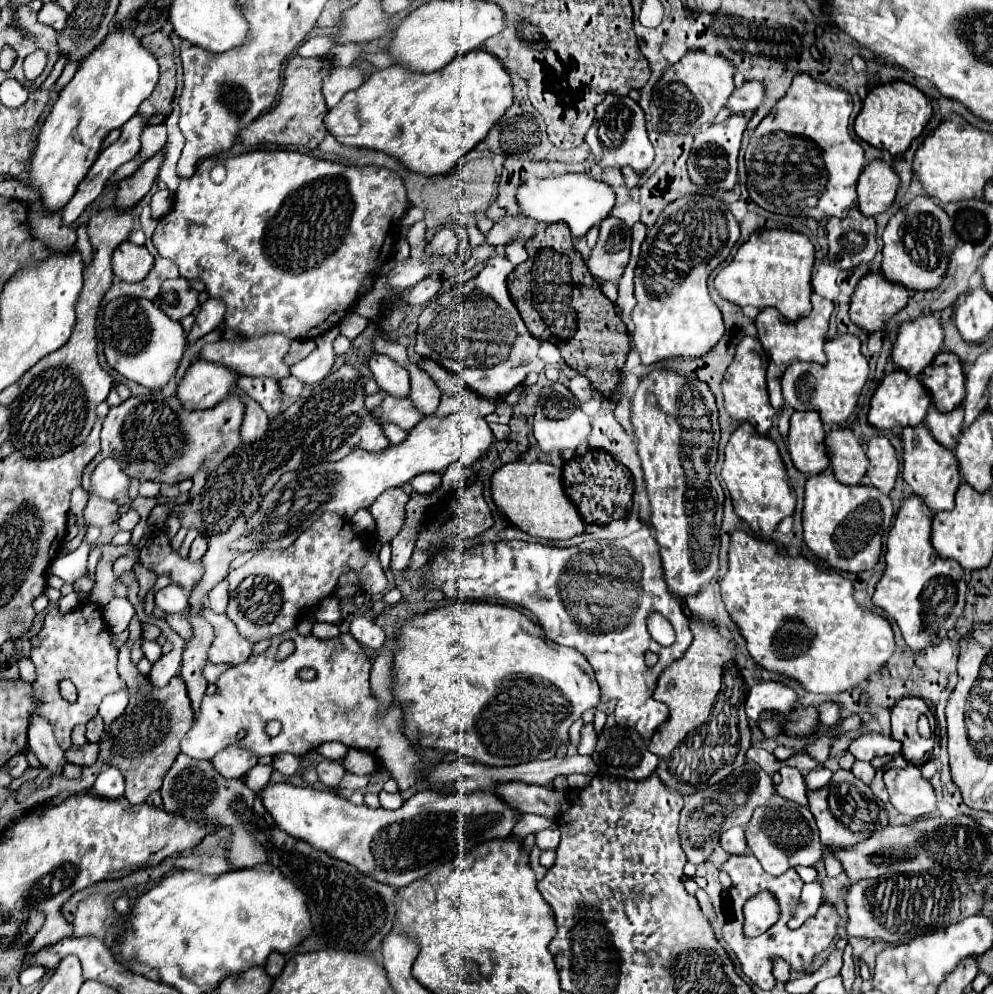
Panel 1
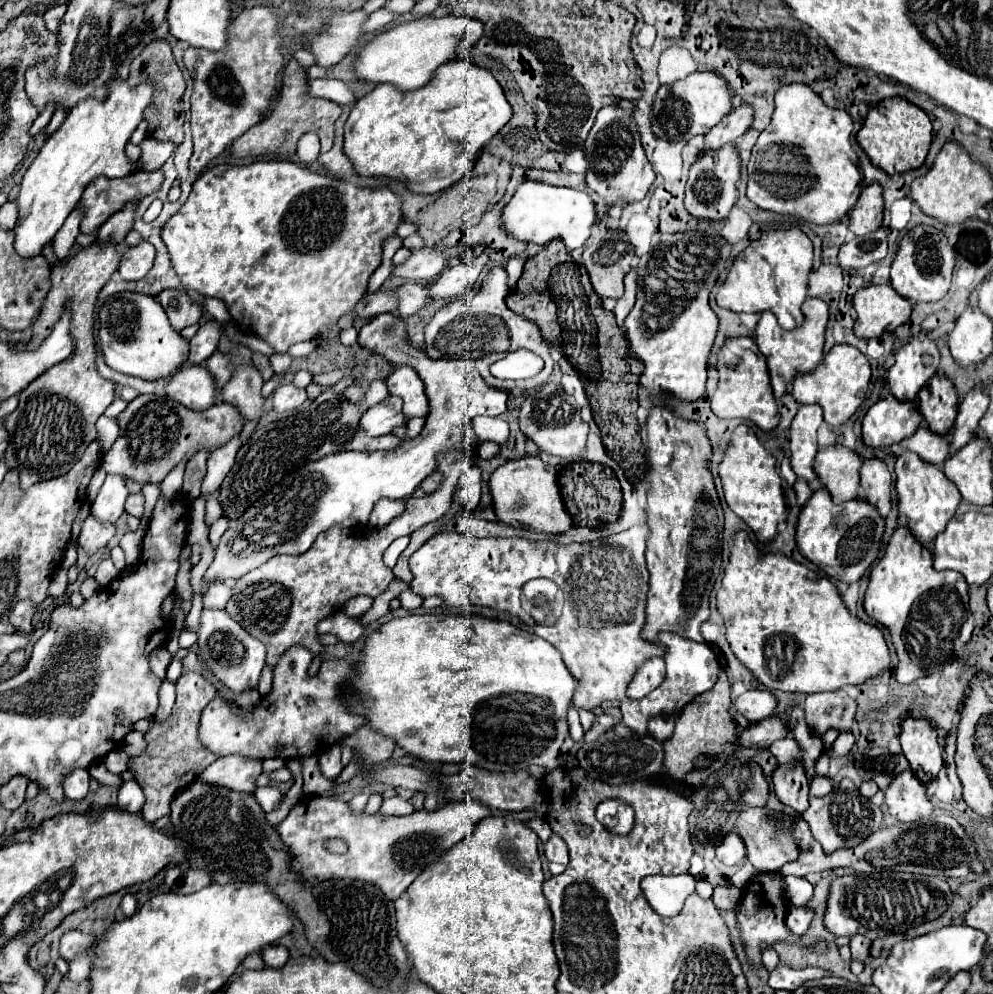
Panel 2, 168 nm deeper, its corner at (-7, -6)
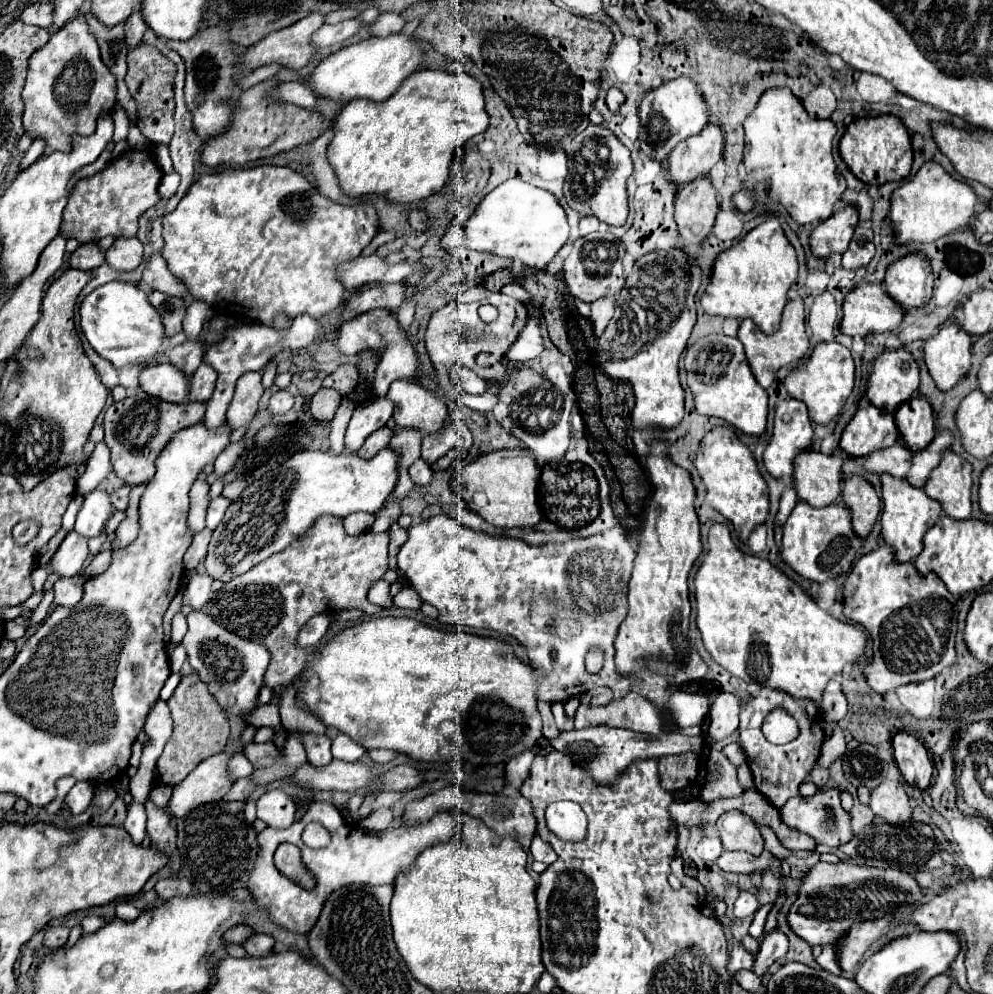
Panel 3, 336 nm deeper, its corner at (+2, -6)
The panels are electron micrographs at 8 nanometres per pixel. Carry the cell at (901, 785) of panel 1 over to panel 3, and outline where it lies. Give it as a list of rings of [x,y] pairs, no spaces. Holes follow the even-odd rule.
[[[883,781],[871,793],[869,807],[887,823],[905,823],[911,817],[911,803],[901,781]]]

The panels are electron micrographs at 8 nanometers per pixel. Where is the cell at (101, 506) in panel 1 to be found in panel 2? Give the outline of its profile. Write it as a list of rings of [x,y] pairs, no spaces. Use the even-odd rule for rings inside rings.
[[[88,517],[82,523],[78,543],[88,553],[88,557],[92,557],[94,553],[98,553],[100,549],[106,547],[106,543],[112,539],[112,535],[114,535],[112,523],[100,523],[100,521],[94,521],[92,517]]]

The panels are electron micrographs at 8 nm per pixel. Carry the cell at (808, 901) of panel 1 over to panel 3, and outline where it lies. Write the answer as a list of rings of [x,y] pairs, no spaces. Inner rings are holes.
[[[773,929],[773,931],[765,933],[763,939],[761,939],[761,951],[757,953],[755,973],[759,977],[763,973],[767,973],[771,963],[775,963],[777,959],[785,957],[787,951],[789,951],[789,939],[787,939],[787,935],[781,929]]]

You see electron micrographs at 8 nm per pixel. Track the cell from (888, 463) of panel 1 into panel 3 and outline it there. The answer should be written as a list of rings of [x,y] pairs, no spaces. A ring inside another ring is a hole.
[[[859,475],[845,477],[843,481],[843,503],[853,511],[853,529],[859,537],[867,537],[877,521],[881,499],[875,487]]]

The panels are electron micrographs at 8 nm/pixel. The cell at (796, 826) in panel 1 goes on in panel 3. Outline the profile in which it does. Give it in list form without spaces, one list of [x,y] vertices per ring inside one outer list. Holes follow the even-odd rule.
[[[727,811],[717,819],[717,829],[727,851],[747,851],[761,855],[765,839],[759,833],[757,823],[741,811]]]

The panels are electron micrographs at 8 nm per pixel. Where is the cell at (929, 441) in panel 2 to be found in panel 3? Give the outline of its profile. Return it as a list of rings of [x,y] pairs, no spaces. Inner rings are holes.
[[[897,441],[895,445],[883,451],[875,451],[875,455],[869,455],[865,459],[865,469],[879,475],[889,473],[893,477],[905,477],[911,469],[911,459],[913,451],[903,441]]]

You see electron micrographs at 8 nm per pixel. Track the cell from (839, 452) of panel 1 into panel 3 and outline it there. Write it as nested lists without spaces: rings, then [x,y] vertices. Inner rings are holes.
[[[803,451],[793,461],[795,489],[801,501],[813,507],[831,505],[841,495],[843,459],[821,451]]]

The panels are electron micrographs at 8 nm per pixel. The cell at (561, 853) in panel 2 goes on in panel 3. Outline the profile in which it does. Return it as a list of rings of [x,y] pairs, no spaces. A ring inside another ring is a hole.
[[[535,837],[535,839],[531,841],[529,851],[531,851],[531,857],[533,857],[535,861],[543,861],[543,863],[547,863],[547,865],[555,863],[555,859],[557,859],[557,853],[553,851],[553,847],[551,847],[549,843],[545,843],[543,839],[539,839],[539,837]]]

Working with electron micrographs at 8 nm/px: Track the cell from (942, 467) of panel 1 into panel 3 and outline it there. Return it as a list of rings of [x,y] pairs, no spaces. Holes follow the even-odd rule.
[[[881,475],[883,483],[883,515],[881,515],[881,535],[887,545],[895,549],[897,561],[913,561],[923,549],[925,531],[937,523],[941,517],[941,505],[931,501],[923,489],[911,487],[907,479],[891,479],[891,475]]]

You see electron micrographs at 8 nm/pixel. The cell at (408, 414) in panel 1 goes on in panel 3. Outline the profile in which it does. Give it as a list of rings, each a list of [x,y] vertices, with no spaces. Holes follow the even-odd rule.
[[[373,397],[371,401],[359,405],[345,433],[345,449],[355,453],[373,431],[381,429],[389,421],[389,417],[393,415],[393,409],[395,409],[393,403],[385,397]]]

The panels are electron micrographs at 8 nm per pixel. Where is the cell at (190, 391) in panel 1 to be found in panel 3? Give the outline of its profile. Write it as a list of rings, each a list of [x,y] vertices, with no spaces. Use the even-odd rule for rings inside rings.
[[[161,363],[161,365],[147,365],[141,371],[141,389],[153,397],[159,397],[169,403],[187,403],[189,395],[189,381],[183,371],[179,371],[171,363]]]

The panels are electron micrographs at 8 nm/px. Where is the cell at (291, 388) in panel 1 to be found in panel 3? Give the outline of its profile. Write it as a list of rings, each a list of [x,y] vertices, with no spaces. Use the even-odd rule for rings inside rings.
[[[285,389],[277,391],[277,393],[271,395],[271,399],[269,399],[269,411],[271,411],[273,415],[283,415],[283,413],[287,413],[291,407],[293,407],[293,395],[291,395],[289,391],[285,391]]]

